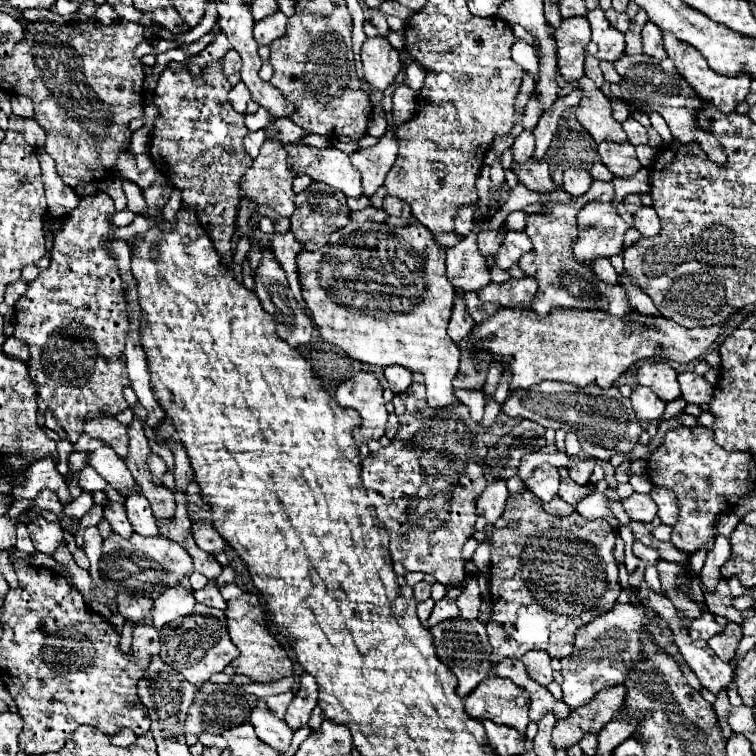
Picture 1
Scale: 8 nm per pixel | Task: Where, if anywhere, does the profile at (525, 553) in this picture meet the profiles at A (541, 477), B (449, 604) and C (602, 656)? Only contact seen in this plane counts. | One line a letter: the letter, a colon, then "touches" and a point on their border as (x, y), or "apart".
A: touches (534, 495)
B: apart
C: touches (583, 625)

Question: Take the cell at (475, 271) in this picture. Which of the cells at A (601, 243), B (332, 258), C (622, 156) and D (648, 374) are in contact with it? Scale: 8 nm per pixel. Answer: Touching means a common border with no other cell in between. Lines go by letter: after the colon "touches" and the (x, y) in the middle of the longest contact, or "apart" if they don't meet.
A: apart
B: touches (445, 272)
C: apart
D: apart

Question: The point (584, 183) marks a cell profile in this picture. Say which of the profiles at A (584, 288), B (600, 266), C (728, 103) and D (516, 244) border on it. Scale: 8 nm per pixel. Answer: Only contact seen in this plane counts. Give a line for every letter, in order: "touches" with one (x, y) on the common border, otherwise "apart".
A: touches (586, 193)
B: apart
C: apart
D: apart

